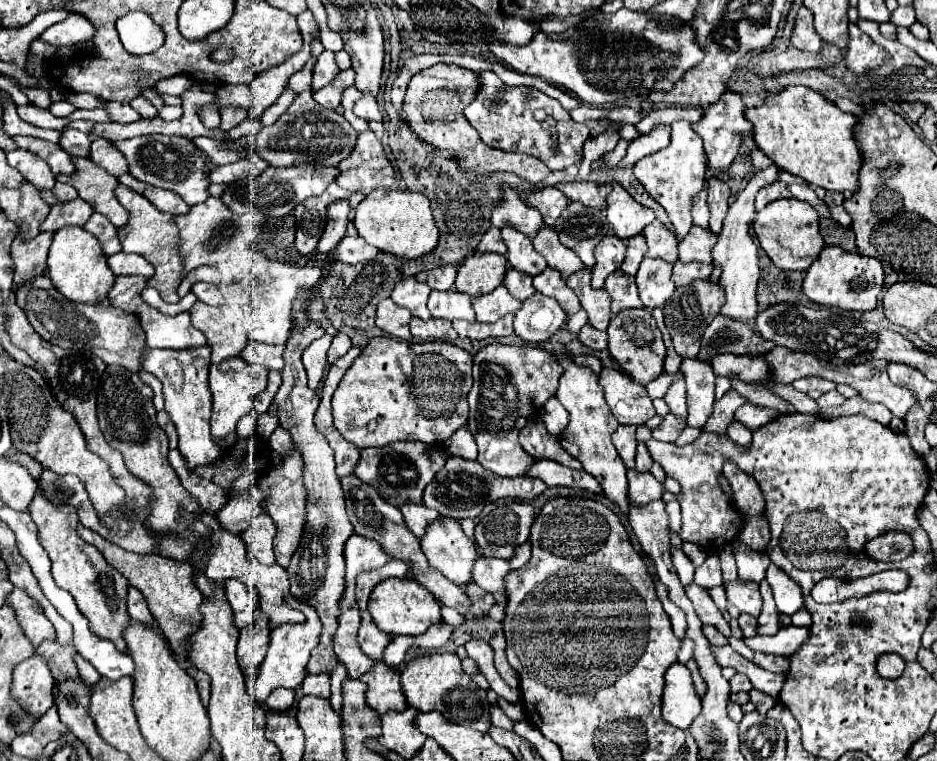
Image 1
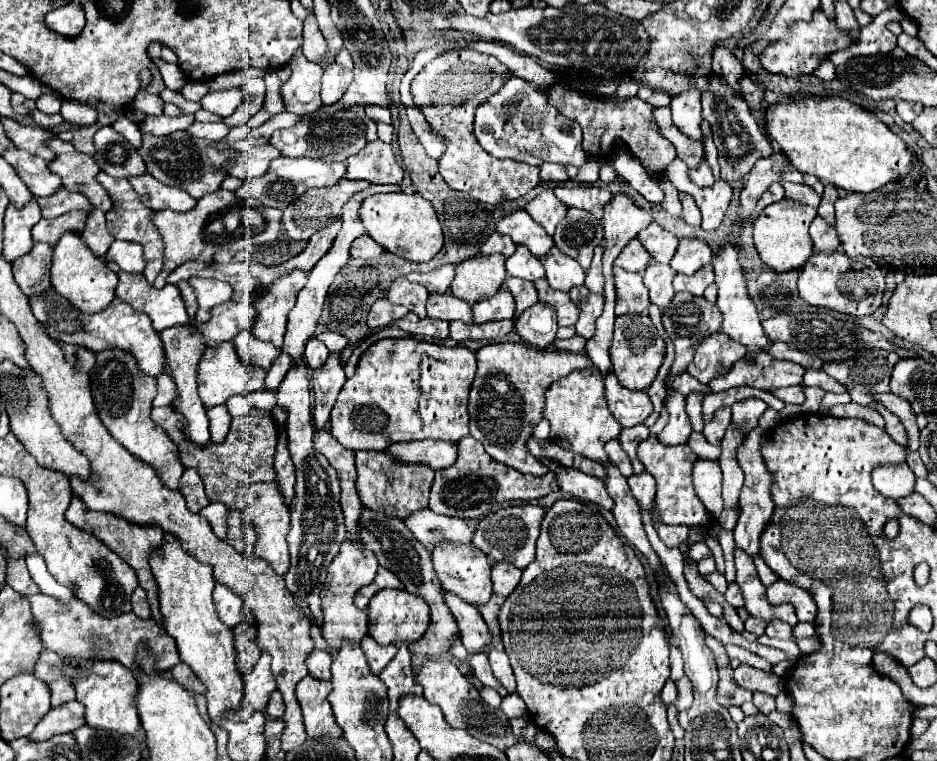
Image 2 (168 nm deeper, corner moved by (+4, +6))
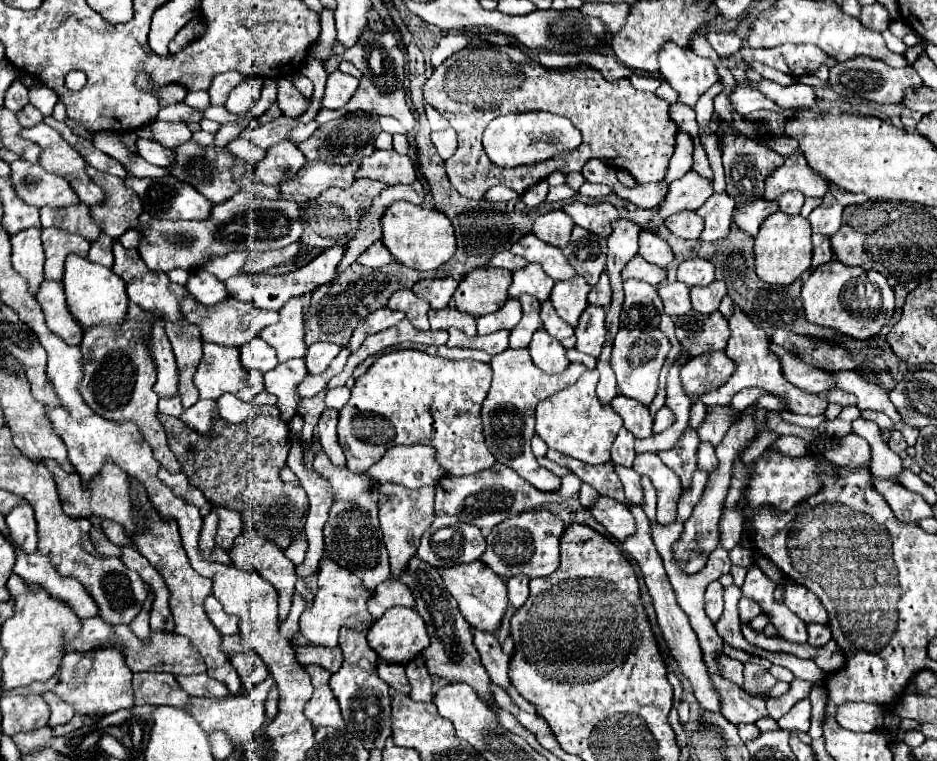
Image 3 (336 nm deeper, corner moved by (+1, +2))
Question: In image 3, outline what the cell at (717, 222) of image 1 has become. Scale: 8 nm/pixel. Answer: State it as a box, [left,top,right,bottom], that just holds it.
[696,193,736,241]

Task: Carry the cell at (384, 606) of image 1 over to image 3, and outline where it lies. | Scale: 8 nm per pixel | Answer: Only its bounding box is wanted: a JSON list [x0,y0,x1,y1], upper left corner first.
[368,607,428,665]

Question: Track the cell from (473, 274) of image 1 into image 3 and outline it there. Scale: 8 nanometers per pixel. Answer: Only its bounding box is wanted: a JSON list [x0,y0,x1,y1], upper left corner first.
[454,269,512,317]

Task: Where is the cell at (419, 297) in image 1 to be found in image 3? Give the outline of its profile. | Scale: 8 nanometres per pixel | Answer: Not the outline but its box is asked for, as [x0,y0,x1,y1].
[388,289,430,331]

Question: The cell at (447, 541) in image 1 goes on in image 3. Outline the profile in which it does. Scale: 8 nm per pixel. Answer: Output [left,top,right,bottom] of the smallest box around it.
[440,561,508,633]

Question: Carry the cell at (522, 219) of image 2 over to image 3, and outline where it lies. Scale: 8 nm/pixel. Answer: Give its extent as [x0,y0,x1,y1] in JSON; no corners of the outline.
[510,233,576,281]

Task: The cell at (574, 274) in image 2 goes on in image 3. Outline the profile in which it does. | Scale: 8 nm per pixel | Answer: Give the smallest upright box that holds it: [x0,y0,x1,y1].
[550,277,590,327]

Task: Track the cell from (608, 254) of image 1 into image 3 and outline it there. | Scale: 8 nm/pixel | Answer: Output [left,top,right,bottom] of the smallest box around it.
[588,273,610,307]

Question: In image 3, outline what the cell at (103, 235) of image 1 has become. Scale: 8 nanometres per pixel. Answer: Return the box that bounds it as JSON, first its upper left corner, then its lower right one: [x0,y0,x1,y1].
[88,233,114,267]

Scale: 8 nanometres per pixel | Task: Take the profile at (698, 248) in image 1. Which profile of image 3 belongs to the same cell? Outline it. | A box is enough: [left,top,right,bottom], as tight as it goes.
[678,259,714,287]

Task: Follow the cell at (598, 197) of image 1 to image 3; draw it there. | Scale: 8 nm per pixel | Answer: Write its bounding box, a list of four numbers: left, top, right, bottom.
[562,203,618,237]

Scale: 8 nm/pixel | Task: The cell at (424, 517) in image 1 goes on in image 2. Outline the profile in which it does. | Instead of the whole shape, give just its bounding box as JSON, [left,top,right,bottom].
[405,509,473,551]

